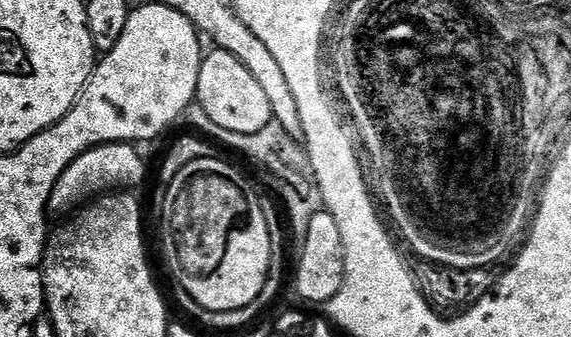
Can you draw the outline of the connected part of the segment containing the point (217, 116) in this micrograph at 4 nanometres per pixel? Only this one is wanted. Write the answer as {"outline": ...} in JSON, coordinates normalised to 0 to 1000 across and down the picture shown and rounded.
{"outline":[[[378,142],[368,145],[368,151],[368,160],[364,151],[352,175],[343,312],[352,315],[356,332],[363,332],[363,344],[370,344],[370,356],[377,356],[377,368],[384,368],[384,380],[398,380],[398,392],[445,398],[468,380],[471,365],[480,359],[480,347],[475,332],[475,306],[468,300],[468,282],[462,279],[454,237],[447,237],[447,226],[440,226],[440,214],[433,214],[433,202],[426,202],[426,190],[419,190],[419,178],[412,178],[412,166],[405,166],[405,154]]]}

